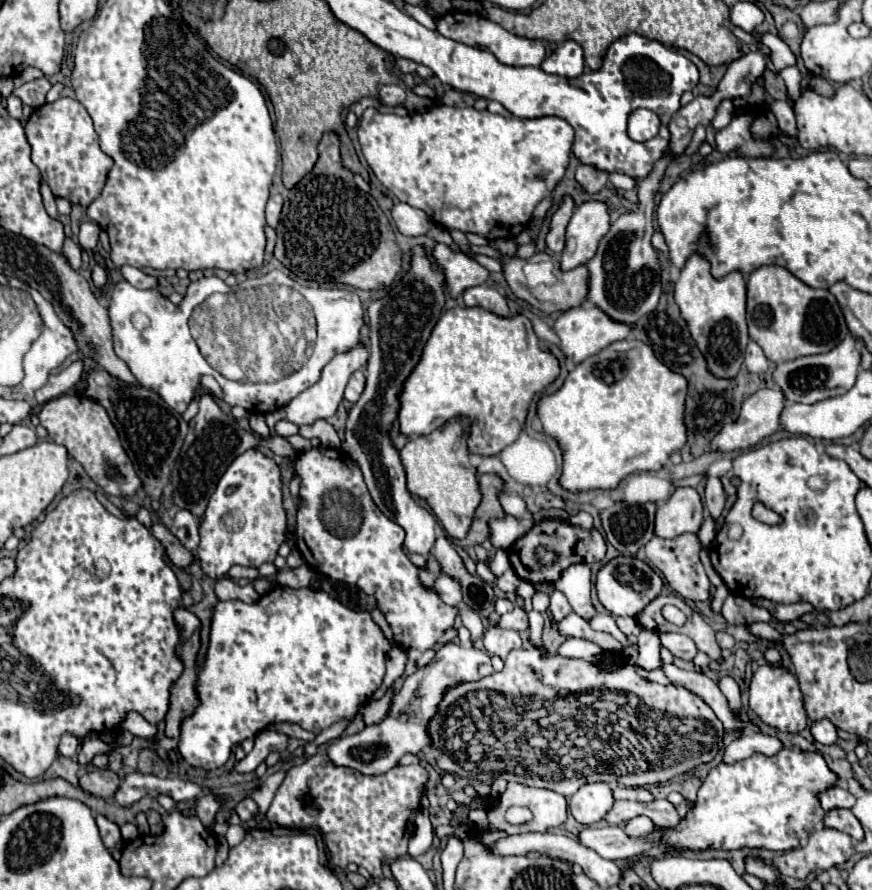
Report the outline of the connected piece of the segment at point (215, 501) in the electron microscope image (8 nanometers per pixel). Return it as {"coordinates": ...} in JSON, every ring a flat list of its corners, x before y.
{"coordinates":[[248,450,220,478,200,524,200,546,196,550,202,572,212,580,224,578,234,564,258,568,264,562,274,562,276,550,286,540,286,512,282,508,282,480,278,470,272,458,266,458,258,450]]}

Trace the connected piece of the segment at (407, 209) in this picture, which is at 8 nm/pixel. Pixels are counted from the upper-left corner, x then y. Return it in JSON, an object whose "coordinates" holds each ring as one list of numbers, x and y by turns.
{"coordinates":[[396,202,392,208,392,220,404,236,422,236,432,228,432,220,418,208]]}

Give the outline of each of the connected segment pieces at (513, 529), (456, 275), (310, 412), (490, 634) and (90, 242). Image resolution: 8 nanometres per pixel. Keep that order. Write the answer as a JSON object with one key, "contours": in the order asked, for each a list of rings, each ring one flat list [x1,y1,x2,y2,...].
{"contours":[[[504,514,502,518,492,518,488,522,490,528,490,542,494,548,508,548,516,538,522,538,530,528,534,526,532,516,530,518,512,518,510,514]],[[436,244,432,248,432,256,444,274,444,284,454,300,462,296,462,290,486,284,488,280,488,270,484,266,464,252,454,252,446,244]],[[358,344,358,346,352,348,350,352,336,354,336,356,324,366,322,378,320,378,314,386,310,386,308,390,304,390,302,394,298,394,296,398,292,398,292,402,288,402,284,408,266,414,266,424,268,424,268,428,272,430,278,420,288,420,288,422,292,422,292,424,296,424,296,426,302,426,302,424,314,424,314,422,320,420,320,418,330,418,330,416,334,416,338,404,340,404,342,398,344,398,344,388,346,388,350,376,352,376,356,370,364,368,366,362,368,362,368,348,362,346,362,344]],[[494,626,494,628,486,630,484,636,482,636,482,640,484,640,484,646,486,646,488,654,500,656,502,660,506,660,506,656,510,654,510,650,522,648,520,634,514,632,514,630,504,630,500,626]],[[84,222,84,224,80,226,80,234,78,234,80,246,82,246,84,250,96,248,96,244,98,244,98,232,100,232,98,224,94,224,94,222]]]}

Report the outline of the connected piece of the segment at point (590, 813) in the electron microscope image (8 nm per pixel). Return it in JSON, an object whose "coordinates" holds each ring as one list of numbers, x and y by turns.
{"coordinates":[[606,782,584,784,568,802,572,816,586,826,594,826,596,822,604,820,608,810,614,804,612,788]]}

